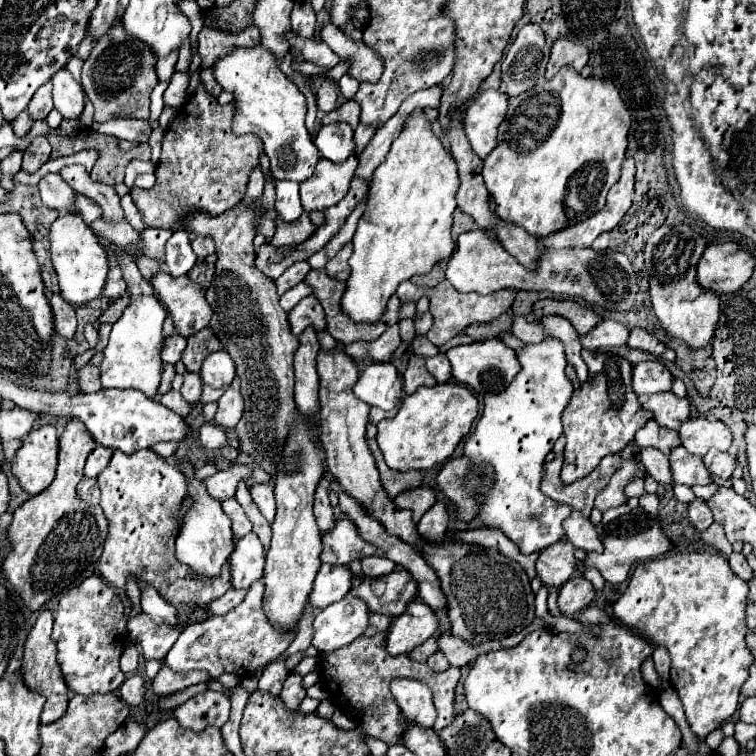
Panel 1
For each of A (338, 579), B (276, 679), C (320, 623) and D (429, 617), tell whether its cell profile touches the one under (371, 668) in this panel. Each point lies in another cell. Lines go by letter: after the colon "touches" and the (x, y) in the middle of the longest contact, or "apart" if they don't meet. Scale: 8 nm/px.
A: apart
B: apart
C: touches (342, 646)
D: touches (386, 649)

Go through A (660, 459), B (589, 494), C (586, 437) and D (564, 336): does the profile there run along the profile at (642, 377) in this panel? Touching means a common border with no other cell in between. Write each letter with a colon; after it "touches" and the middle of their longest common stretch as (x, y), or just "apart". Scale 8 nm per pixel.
A: apart
B: apart
C: touches (631, 384)
D: apart

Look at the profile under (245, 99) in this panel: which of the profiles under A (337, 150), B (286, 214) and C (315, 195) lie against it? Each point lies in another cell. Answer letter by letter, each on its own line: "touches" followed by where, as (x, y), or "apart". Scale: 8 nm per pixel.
A: touches (316, 146)
B: touches (289, 180)
C: touches (313, 170)

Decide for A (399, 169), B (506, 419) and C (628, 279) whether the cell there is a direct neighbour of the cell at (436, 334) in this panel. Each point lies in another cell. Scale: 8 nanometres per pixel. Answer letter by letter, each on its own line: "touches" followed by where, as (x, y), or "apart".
A: touches (400, 283)
B: apart
C: touches (477, 292)

